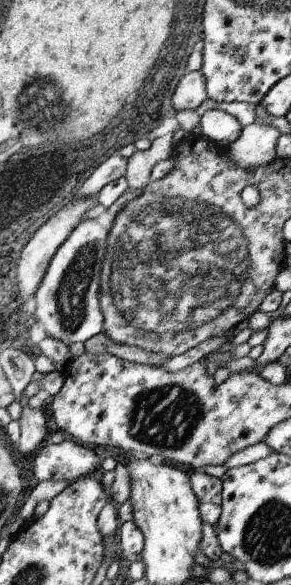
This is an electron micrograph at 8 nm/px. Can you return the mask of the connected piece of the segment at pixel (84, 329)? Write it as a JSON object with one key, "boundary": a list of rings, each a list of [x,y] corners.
{"boundary":[[[97,219],[82,220],[53,255],[34,294],[37,327],[64,342],[86,341],[103,332],[99,274],[109,246],[108,230]]]}

